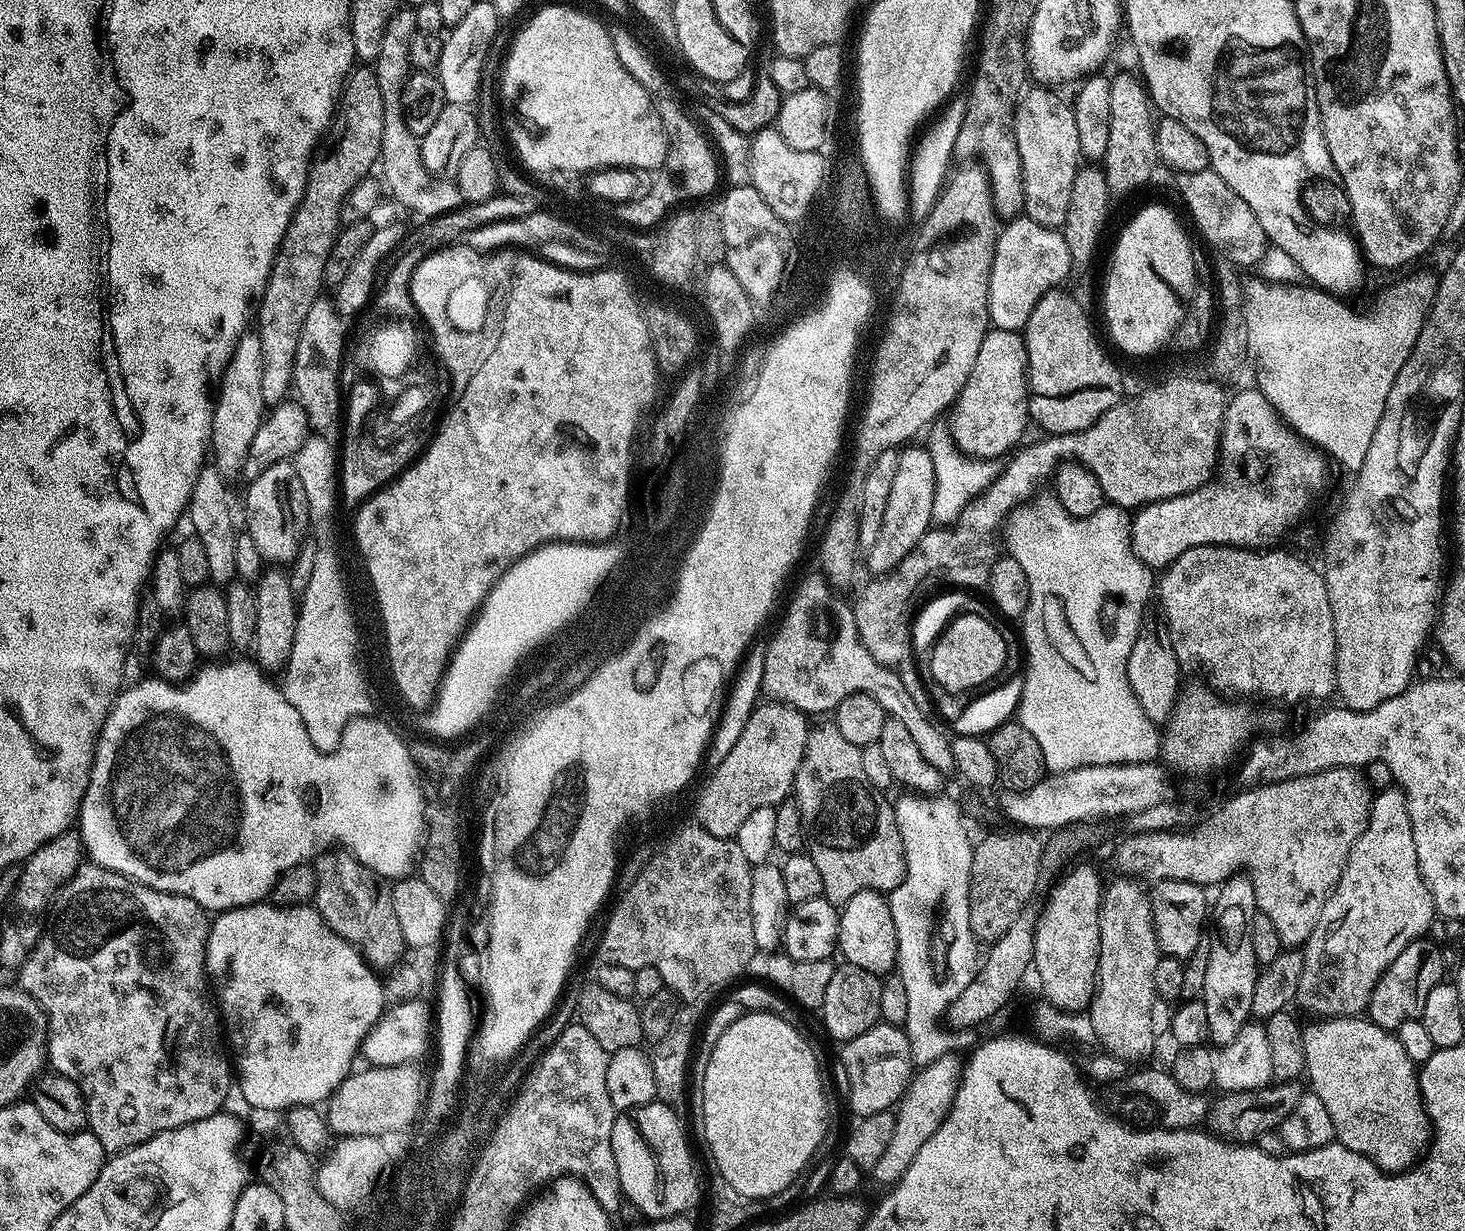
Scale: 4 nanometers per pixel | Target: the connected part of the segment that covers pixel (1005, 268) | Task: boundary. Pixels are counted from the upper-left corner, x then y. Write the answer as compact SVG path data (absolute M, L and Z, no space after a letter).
M1012 218L1008 224L999 229L994 250L994 262L990 270L988 283L988 319L992 328L1001 328L1011 332L1020 332L1026 326L1034 306L1047 292L1059 289L1060 284L1068 276L1068 271L1073 271L1074 265L1070 258L1070 250L1066 246L1063 231L1046 226L1038 226L1038 222L1027 218Z

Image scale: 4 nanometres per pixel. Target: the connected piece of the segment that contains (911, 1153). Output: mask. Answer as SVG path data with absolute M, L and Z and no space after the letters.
M951 1054L939 1056L937 1060L923 1065L913 1075L904 1092L904 1097L895 1109L894 1134L886 1145L882 1158L878 1158L878 1166L870 1169L870 1176L873 1176L878 1183L891 1186L902 1178L902 1174L906 1174L910 1162L918 1158L918 1150L922 1150L922 1146L930 1142L930 1134L934 1134L934 1130L942 1126L946 1114L952 1109L956 1091L960 1088L961 1075L962 1060Z

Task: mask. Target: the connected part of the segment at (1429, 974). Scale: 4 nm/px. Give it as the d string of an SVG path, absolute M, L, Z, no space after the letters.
M1428 939L1411 940L1406 950L1402 950L1402 954L1398 954L1398 958L1390 962L1370 994L1366 1009L1367 1019L1389 1030L1402 1026L1402 1022L1420 1019L1426 1006L1426 994L1430 994L1430 990L1434 990L1434 986L1438 986L1445 979L1444 956L1440 953L1439 946Z

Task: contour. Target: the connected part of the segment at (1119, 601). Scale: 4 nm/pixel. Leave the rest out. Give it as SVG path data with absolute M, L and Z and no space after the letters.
M1055 498L1049 500L1029 499L1012 509L1006 517L1002 528L1004 540L1008 543L1007 555L1016 559L1018 566L1026 570L1026 582L1030 586L1030 598L1024 624L1024 648L1028 651L1028 665L1022 670L1024 685L1018 709L1018 721L1026 730L1034 734L1035 741L1042 748L1045 766L1049 773L1065 772L1086 766L1106 766L1107 764L1151 764L1160 756L1160 741L1162 732L1158 725L1142 710L1134 690L1130 686L1128 677L1128 659L1130 650L1140 633L1142 621L1140 618L1144 610L1144 603L1148 595L1154 592L1154 572L1147 564L1143 564L1132 549L1132 521L1129 513L1118 505L1108 502L1104 507L1094 510L1089 516L1071 516L1060 501Z

